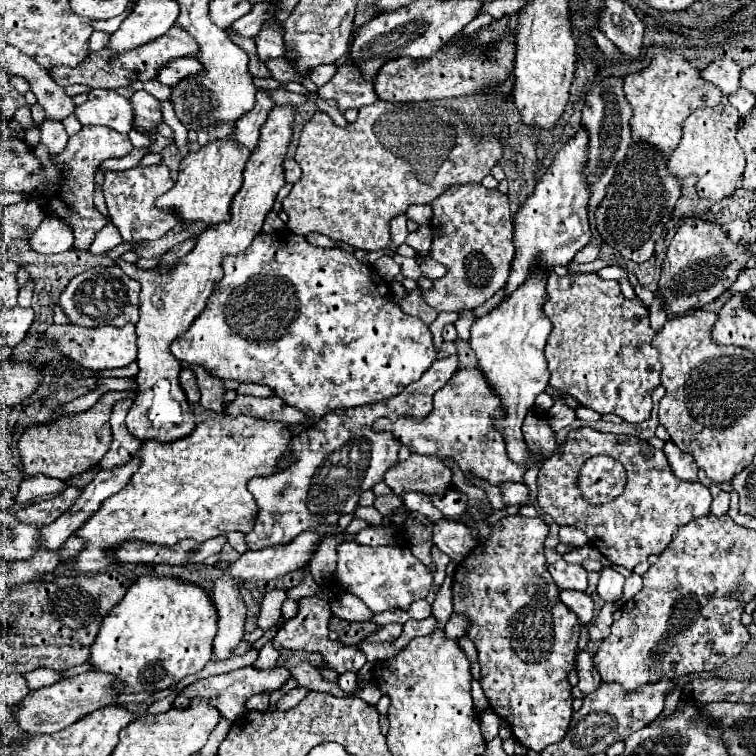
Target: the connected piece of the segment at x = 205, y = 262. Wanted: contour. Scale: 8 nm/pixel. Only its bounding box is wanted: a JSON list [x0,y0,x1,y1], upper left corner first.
[114,105,296,443]

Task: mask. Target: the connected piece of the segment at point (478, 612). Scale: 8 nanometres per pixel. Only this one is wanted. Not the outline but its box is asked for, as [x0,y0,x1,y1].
[452,515,580,753]

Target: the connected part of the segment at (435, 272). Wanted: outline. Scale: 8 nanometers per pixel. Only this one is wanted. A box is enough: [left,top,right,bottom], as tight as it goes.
[416,255,446,281]

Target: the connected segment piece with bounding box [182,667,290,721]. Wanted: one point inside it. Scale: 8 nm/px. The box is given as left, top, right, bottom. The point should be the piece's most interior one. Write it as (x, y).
(228, 693)

